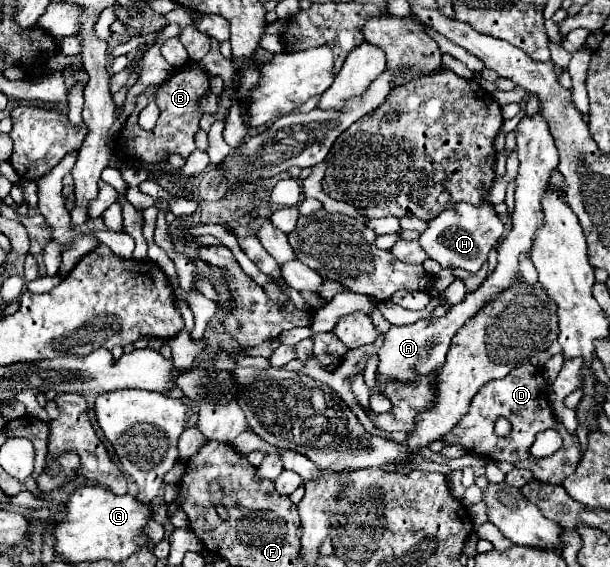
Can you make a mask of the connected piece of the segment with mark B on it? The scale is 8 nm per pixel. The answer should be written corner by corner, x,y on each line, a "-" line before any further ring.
187,61
187,65
173,69
171,77
165,79
157,91
155,91
155,103
161,109
159,121
153,131
143,131
137,125
139,111
149,103
147,95
139,95
135,103
135,111
125,117
121,131
115,139
115,155
123,163
135,163
135,165
149,165
149,163
161,163
167,161
169,155
177,153
183,159
187,159
195,151
195,131
199,129
199,119
203,115
201,109
201,97
209,91
209,75
197,61

